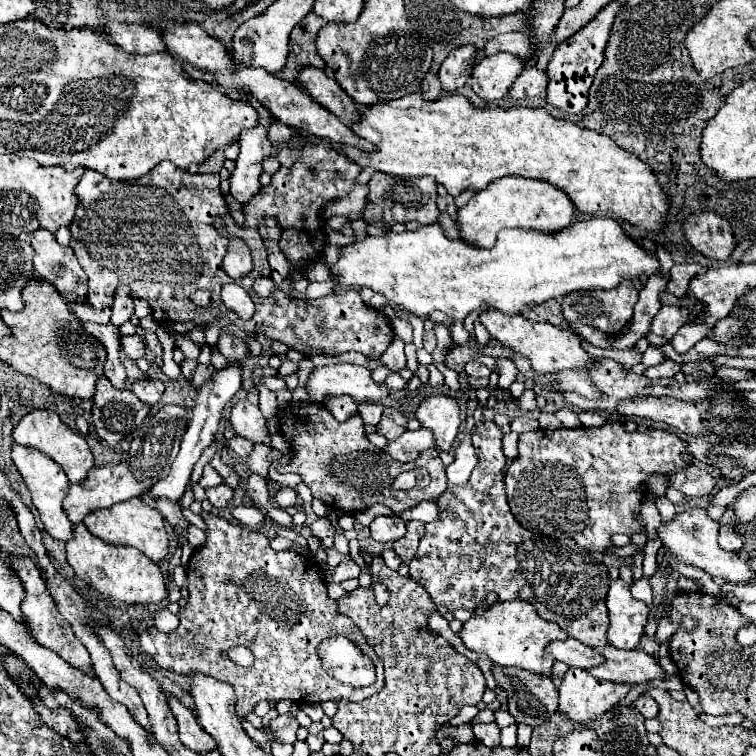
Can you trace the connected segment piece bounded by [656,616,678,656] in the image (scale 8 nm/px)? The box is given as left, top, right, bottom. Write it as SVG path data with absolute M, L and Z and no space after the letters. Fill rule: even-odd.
M668 616L660 618L660 626L658 626L658 632L656 632L656 640L660 642L660 656L666 656L668 642L670 642L670 638L676 630L678 630L678 624L674 624Z

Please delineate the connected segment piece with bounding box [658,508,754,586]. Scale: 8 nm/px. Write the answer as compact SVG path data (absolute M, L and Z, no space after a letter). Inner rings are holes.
M692 508L692 510L686 510L686 512L678 514L674 520L664 522L658 528L658 536L664 542L664 546L674 554L674 558L678 562L704 568L704 572L708 572L710 576L720 576L730 584L738 584L738 586L752 584L754 570L748 566L746 560L740 560L738 554L730 554L730 552L724 552L720 548L720 544L718 544L718 528L720 528L720 524L710 520L706 510Z

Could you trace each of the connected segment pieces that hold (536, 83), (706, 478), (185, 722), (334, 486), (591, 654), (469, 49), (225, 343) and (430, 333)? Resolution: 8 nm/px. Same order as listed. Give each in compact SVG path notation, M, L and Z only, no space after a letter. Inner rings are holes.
M536 66L526 68L516 82L510 88L510 98L520 100L520 98L528 98L528 96L546 96L546 88L548 88L548 74L546 70L540 70Z
M688 466L686 470L674 474L670 478L670 484L684 492L688 498L708 498L714 492L716 486L716 478L712 474L708 474L704 468L698 466Z
M166 694L166 700L168 700L168 706L172 710L172 714L176 716L176 722L178 722L178 732L180 732L180 742L202 754L202 752L210 752L210 748L216 748L216 742L210 734L206 734L200 724L196 722L196 716L178 700L174 698L172 694Z
M290 402L280 412L280 434L290 442L290 462L278 466L278 472L296 472L312 490L312 496L338 512L356 514L374 504L384 504L396 514L414 508L424 500L438 500L448 488L446 468L436 448L428 448L418 456L414 466L426 468L430 474L430 488L392 490L394 478L406 470L406 464L394 462L384 450L372 446L364 432L364 422L358 414L338 422L324 404L294 404Z
M568 638L564 642L554 640L546 646L546 652L550 652L556 660L566 662L568 666L576 666L576 668L592 668L604 662L604 656L596 650L592 650L590 646L582 644L576 638Z
M464 44L464 46L452 50L450 56L442 62L442 66L438 70L442 88L446 92L462 88L468 82L474 64L476 64L476 48L474 48L474 44Z
M220 334L218 350L224 354L226 360L244 360L248 354L246 344L234 334Z
M426 320L424 322L426 328L424 328L424 348L428 352L432 352L436 348L436 336L434 336L434 322L432 320Z

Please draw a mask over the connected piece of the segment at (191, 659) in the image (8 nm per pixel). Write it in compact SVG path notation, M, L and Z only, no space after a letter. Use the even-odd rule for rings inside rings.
M210 512L200 514L208 526L206 530L206 542L204 546L196 548L186 572L188 572L188 592L190 600L180 610L180 626L172 634L164 634L156 628L148 628L140 636L142 648L156 660L156 664L164 670L172 670L174 674L192 676L192 674L204 674L212 676L216 680L228 682L236 692L236 714L244 718L254 710L254 706L262 700L296 700L302 704L318 704L326 700L350 700L350 702L362 702L364 698L376 694L384 686L384 666L380 656L374 652L374 648L366 642L360 628L348 618L340 616L336 610L336 600L328 598L326 584L322 578L322 568L316 568L316 562L312 558L300 556L292 550L276 552L270 548L268 538L262 532L254 532L250 528L230 524L224 518L218 518ZM344 634L350 640L354 640L366 656L372 658L378 670L378 678L372 686L366 688L352 688L338 680L334 680L330 674L326 674L322 660L318 656L318 646L322 640L328 640L330 636ZM244 646L254 654L254 664L248 668L238 666L228 658L228 650Z

